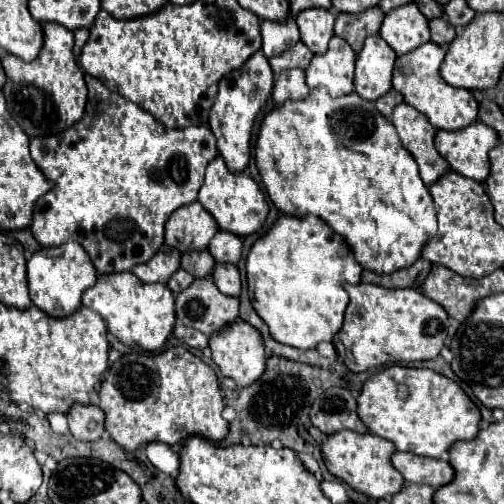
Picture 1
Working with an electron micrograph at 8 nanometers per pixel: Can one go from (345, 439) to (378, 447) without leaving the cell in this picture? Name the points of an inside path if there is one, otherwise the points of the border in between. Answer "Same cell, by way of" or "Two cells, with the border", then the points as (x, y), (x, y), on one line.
Same cell, by way of (362, 442)

